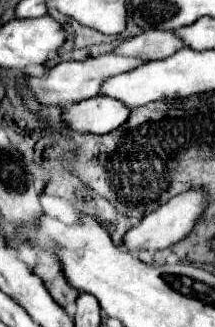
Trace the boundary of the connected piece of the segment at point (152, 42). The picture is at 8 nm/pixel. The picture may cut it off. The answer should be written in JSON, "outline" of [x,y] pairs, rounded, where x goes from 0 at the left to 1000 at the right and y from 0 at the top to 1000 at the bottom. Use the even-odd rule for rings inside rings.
{"outline":[[[688,89],[660,107],[614,113],[614,119],[577,125],[567,138],[549,138],[530,150],[530,162],[660,174],[660,180],[698,187],[698,180],[772,180],[856,144],[865,144],[856,125],[809,95]]]}

